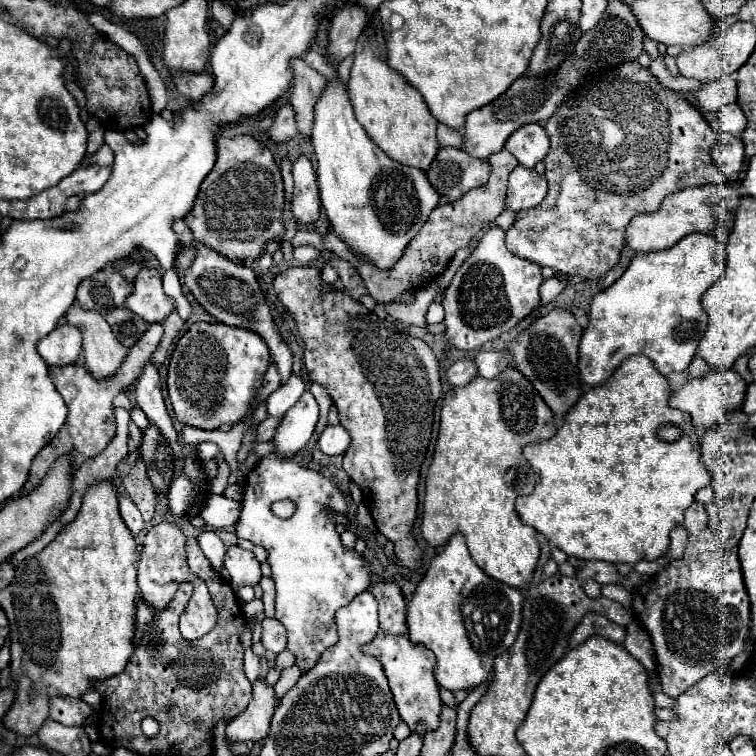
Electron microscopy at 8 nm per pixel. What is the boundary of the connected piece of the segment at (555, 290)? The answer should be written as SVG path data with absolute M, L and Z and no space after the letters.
M555 277L545 279L545 283L543 283L543 287L541 287L541 305L553 301L553 299L561 293L563 287L565 287L565 285L563 285L559 279L555 279Z

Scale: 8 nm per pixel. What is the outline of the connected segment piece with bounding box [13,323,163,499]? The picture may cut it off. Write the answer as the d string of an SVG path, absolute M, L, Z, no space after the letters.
M153 323L145 333L143 337L137 341L137 345L133 345L123 361L123 365L119 367L117 375L113 377L105 377L105 379L95 379L85 367L81 365L65 365L65 367L51 367L49 369L49 375L51 375L51 381L55 385L55 389L59 391L59 395L63 397L67 409L69 409L69 415L67 415L67 421L65 425L61 427L61 431L49 441L49 445L45 445L37 457L33 459L33 465L31 465L31 471L29 471L29 479L23 487L23 491L19 495L15 495L13 499L17 497L23 497L23 495L29 495L33 489L37 489L41 485L41 481L45 479L45 475L51 471L53 463L61 457L69 457L73 469L71 473L77 473L77 469L91 457L97 457L101 455L107 445L113 441L115 437L115 415L113 415L113 397L117 397L119 393L123 393L127 389L127 385L133 385L135 379L139 377L143 365L147 361L151 361L151 355L153 351L157 349L159 341L163 337L163 325L161 323Z

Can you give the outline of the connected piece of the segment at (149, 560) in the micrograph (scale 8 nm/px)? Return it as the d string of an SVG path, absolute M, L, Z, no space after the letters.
M159 523L149 529L143 541L143 551L139 559L139 571L137 571L137 583L141 597L151 607L163 607L173 599L173 593L177 591L177 585L181 581L197 581L193 573L189 573L187 559L185 559L185 535L177 527L177 523Z

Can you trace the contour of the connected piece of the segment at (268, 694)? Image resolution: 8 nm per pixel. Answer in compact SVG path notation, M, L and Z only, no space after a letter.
M265 679L253 683L253 699L241 717L235 717L227 725L227 741L259 741L269 735L273 711L277 707L277 695L273 685Z

